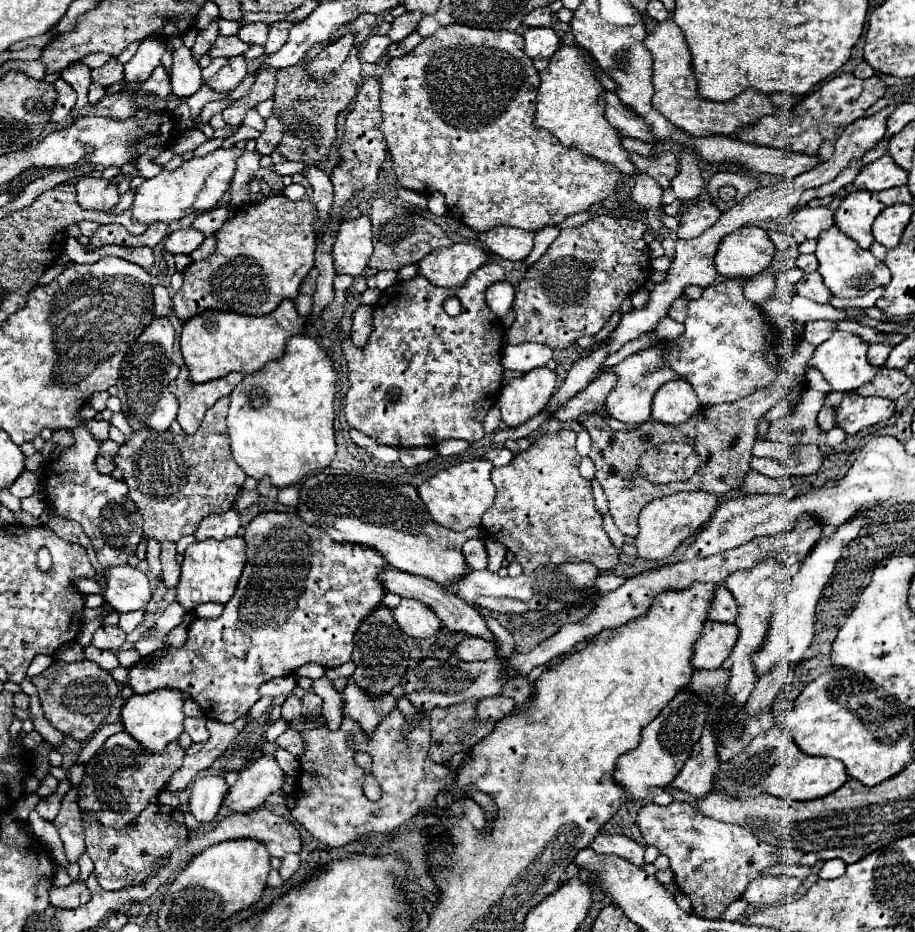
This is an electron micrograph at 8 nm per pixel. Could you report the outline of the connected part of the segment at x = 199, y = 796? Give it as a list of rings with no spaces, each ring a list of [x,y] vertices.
[[[200,775],[192,783],[192,795],[190,795],[190,813],[202,823],[214,821],[214,817],[220,811],[222,799],[228,791],[226,779],[222,775]]]

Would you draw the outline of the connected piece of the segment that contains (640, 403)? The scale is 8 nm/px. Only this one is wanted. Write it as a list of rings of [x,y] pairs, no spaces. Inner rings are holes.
[[[656,343],[654,347],[650,347],[646,351],[640,351],[636,355],[630,355],[622,363],[612,367],[612,371],[620,375],[620,381],[618,381],[618,387],[608,395],[606,405],[604,405],[610,417],[614,417],[614,419],[618,419],[618,421],[622,421],[626,425],[638,425],[642,421],[648,421],[654,393],[664,383],[668,383],[672,379],[678,379],[678,375],[672,369],[662,365],[662,349],[658,349],[658,347],[662,347],[662,345]],[[652,369],[656,369],[656,371],[652,373]]]

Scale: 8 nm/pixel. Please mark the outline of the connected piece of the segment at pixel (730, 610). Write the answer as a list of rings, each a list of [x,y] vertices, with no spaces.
[[[720,585],[714,597],[714,605],[708,613],[710,621],[722,621],[722,623],[734,623],[738,617],[738,603],[734,599],[734,595],[730,595],[730,591]]]

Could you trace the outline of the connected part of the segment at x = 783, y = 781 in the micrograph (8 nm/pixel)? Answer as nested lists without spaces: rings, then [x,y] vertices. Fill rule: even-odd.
[[[772,727],[766,733],[758,735],[744,749],[744,753],[736,755],[728,763],[720,763],[714,783],[716,781],[730,795],[736,795],[736,797],[770,793],[784,801],[806,801],[806,799],[818,799],[818,797],[824,797],[824,795],[836,791],[838,787],[842,787],[848,781],[848,773],[846,773],[842,761],[832,759],[832,757],[806,755],[794,743],[790,733],[786,733],[780,727]]]

